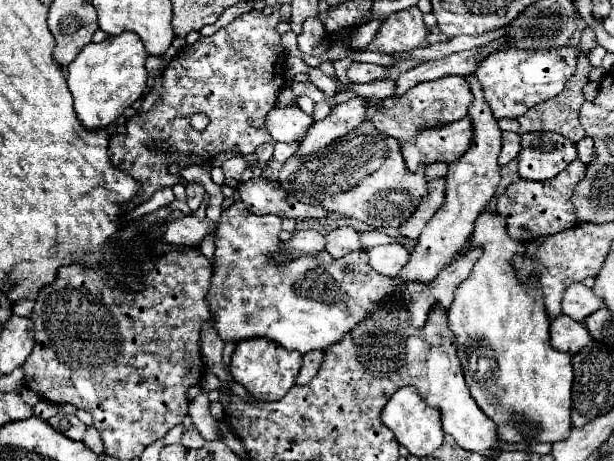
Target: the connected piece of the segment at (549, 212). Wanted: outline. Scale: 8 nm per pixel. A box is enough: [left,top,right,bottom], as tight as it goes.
[497,160,585,242]

